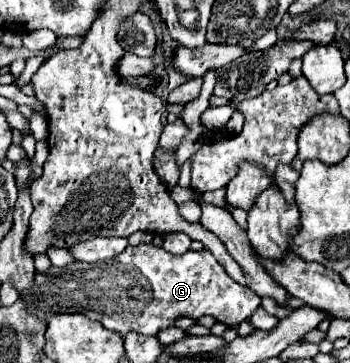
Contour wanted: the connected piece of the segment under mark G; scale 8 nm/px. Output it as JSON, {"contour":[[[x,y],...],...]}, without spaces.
{"contour":[[[153,244],[127,246],[117,258],[109,258],[109,260],[101,260],[93,264],[73,262],[63,268],[51,266],[47,272],[35,270],[31,302],[43,314],[81,312],[87,318],[101,322],[103,328],[113,330],[121,336],[125,336],[127,332],[137,332],[143,336],[157,336],[159,330],[173,326],[175,320],[181,316],[199,318],[207,314],[207,316],[213,316],[217,322],[223,322],[227,326],[237,326],[261,306],[261,298],[253,294],[253,290],[249,290],[247,286],[233,282],[225,274],[225,268],[213,258],[213,254],[207,248],[199,252],[185,252],[181,256],[175,256],[163,248],[155,248]]]}

